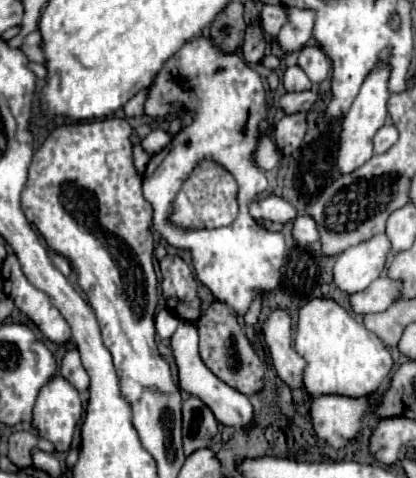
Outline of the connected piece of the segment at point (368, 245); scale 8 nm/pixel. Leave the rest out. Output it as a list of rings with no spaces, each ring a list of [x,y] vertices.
[[[386,233],[374,235],[338,255],[334,265],[334,283],[346,293],[358,293],[378,279],[390,259],[392,245]]]

